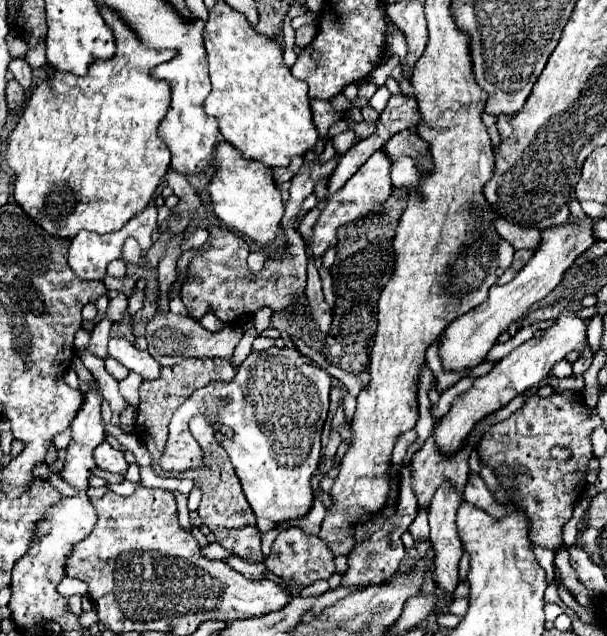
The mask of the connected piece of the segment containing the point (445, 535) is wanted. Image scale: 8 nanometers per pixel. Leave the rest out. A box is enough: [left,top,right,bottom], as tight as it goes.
[428,482,464,594]

